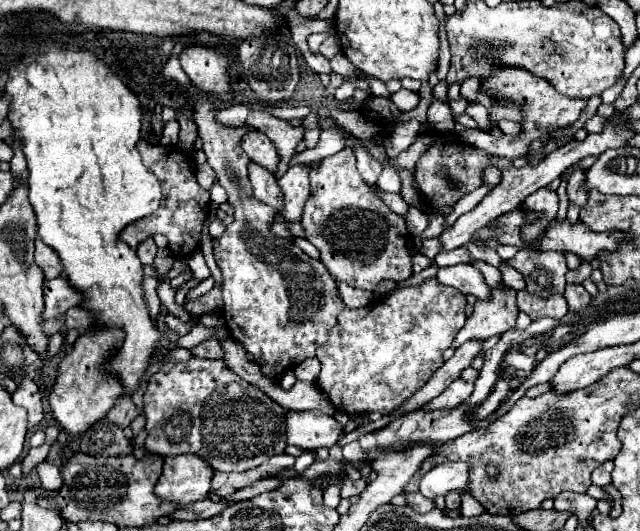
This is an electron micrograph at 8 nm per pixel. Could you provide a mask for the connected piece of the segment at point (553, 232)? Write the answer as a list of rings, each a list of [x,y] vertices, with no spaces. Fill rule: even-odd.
[[[552,220],[546,236],[542,238],[542,242],[536,246],[540,250],[568,250],[578,254],[582,260],[592,260],[598,256],[598,252],[608,250],[612,252],[618,246],[620,240],[620,232],[602,232],[596,234],[590,228],[586,228],[584,224],[570,224],[568,220],[556,222]]]

